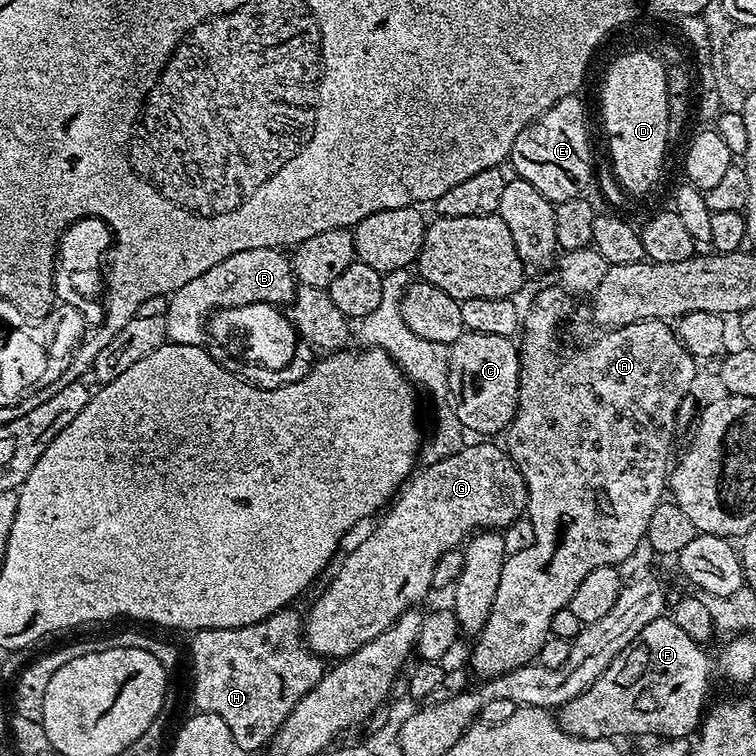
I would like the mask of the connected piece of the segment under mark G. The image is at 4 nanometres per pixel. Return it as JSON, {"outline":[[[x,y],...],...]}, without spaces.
{"outline":[[[465,443],[456,454],[429,463],[424,469],[421,467],[396,493],[390,507],[379,517],[380,525],[369,531],[362,546],[340,560],[336,577],[313,602],[308,616],[306,612],[303,617],[302,635],[308,651],[321,658],[343,658],[354,654],[354,650],[370,642],[370,638],[378,638],[378,634],[395,624],[399,616],[413,611],[414,606],[419,605],[416,603],[427,592],[433,591],[434,566],[438,566],[438,558],[442,558],[444,552],[460,548],[466,538],[477,532],[508,528],[510,522],[525,515],[528,491],[518,466],[499,443],[480,443],[484,444]]]}

